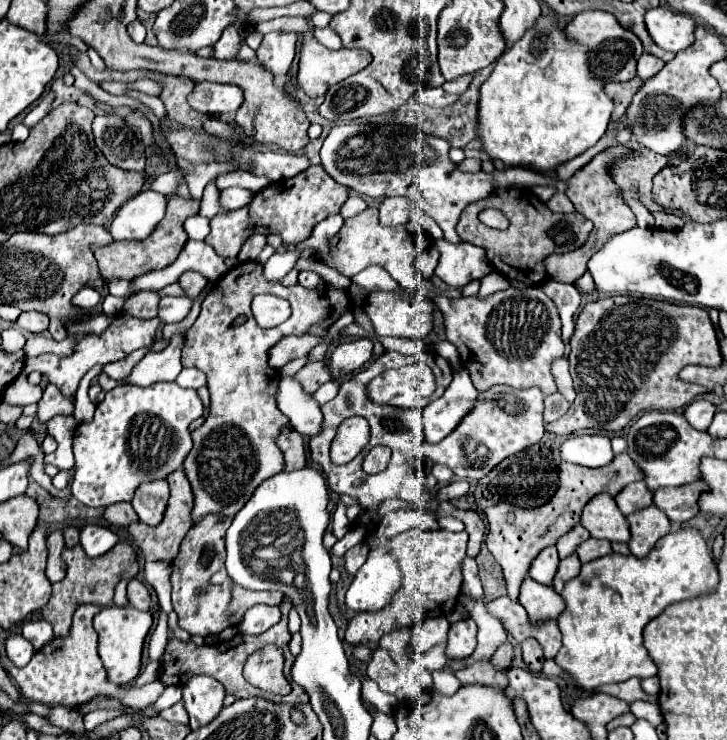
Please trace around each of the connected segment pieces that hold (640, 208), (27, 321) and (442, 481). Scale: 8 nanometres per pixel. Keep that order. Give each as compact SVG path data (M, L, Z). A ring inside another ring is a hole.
M622 193L624 195L624 199L626 199L626 203L630 205L630 209L634 211L634 215L636 215L636 219L638 219L638 225L640 227L652 227L654 225L654 217L650 215L650 211L642 205L642 203L638 203L630 193Z
M22 313L18 319L16 319L16 325L28 333L44 333L48 329L48 323L50 319L44 315L44 313Z
M434 465L432 467L432 475L438 479L437 486L440 488L448 485L454 479L454 473L448 467L444 467L444 465Z

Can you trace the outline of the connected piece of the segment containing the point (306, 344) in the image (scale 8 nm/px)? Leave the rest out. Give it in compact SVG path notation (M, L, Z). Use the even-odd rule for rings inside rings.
M300 335L300 337L282 337L280 343L276 343L276 347L272 347L270 351L270 367L280 369L284 367L288 361L296 359L296 357L304 357L308 355L308 351L320 343L320 337L316 335Z

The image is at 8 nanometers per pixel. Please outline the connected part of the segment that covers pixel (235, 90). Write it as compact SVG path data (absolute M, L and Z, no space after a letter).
M196 83L188 101L192 109L204 115L234 113L242 105L242 89L236 85Z

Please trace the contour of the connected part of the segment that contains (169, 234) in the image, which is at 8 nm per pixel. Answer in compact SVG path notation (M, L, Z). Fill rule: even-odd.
M170 195L170 199L172 199L172 203L168 205L168 215L164 215L164 219L156 225L156 231L152 231L152 235L148 239L144 239L144 241L114 241L106 247L92 247L96 261L100 265L100 273L106 281L110 281L110 279L128 279L130 281L136 275L148 273L152 269L164 269L176 261L178 253L182 251L182 247L188 239L186 231L182 229L182 223L190 215L198 213L200 203L194 199L184 199L180 195Z

